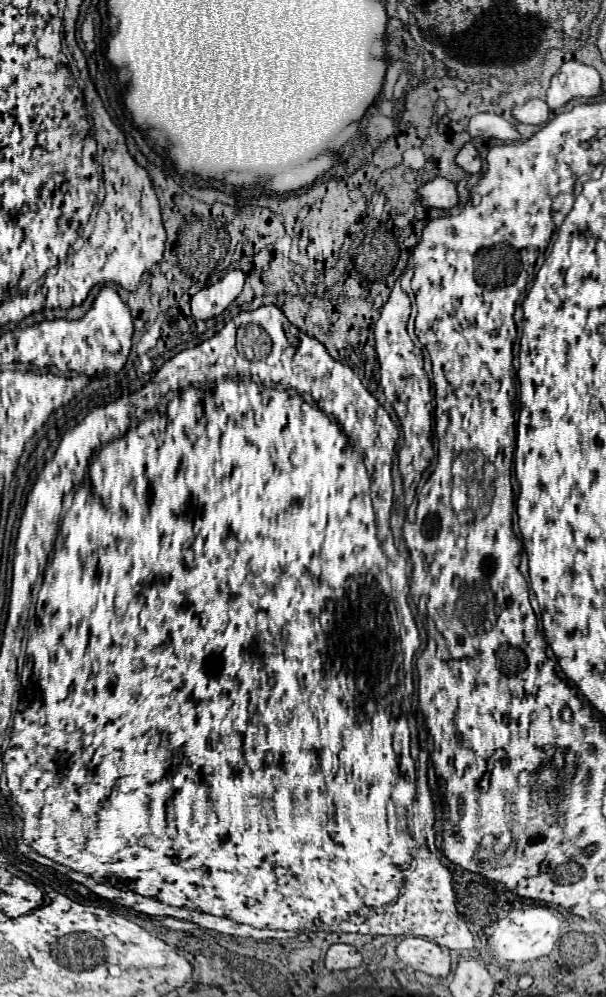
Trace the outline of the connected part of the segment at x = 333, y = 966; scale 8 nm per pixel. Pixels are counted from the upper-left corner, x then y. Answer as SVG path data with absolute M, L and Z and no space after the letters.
M334 944L328 948L326 954L326 968L328 970L350 970L362 964L360 952L350 944Z

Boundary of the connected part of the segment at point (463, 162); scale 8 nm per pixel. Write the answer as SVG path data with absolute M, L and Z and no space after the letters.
M464 144L460 154L456 156L456 162L458 166L462 166L468 174L478 174L480 168L482 168L482 162L480 162L480 156L474 148L474 144Z

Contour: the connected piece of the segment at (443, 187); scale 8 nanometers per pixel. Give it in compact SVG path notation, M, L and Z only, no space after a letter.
M434 178L432 182L426 182L420 188L420 198L422 198L422 204L428 208L450 210L452 206L458 204L456 184L446 178Z

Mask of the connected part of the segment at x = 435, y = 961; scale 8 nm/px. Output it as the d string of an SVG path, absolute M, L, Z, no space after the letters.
M408 936L398 944L396 954L406 966L412 966L414 970L420 970L430 976L446 978L450 972L450 952L442 950L430 940Z

